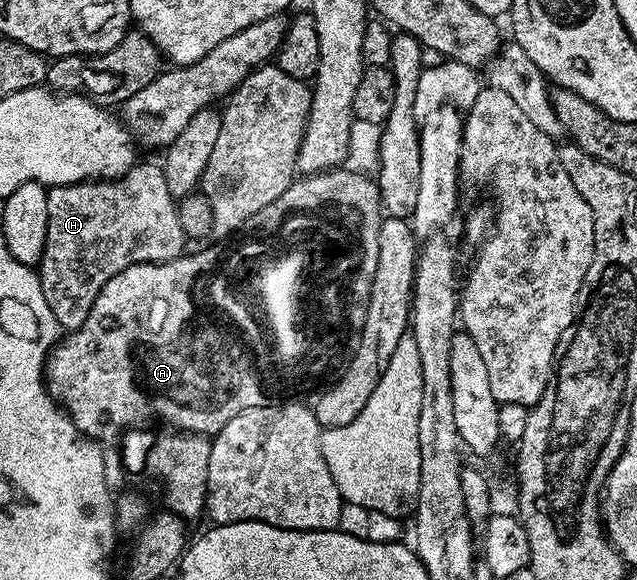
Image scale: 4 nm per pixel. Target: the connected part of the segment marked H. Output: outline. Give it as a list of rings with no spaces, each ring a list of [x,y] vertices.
[[[137,162],[133,164],[129,172],[117,176],[115,180],[86,180],[83,184],[57,184],[48,188],[48,197],[46,198],[46,214],[48,215],[46,246],[42,250],[38,275],[42,286],[42,294],[46,294],[46,302],[54,314],[54,318],[60,323],[61,329],[80,328],[82,322],[86,322],[102,286],[106,286],[106,282],[110,282],[110,278],[114,278],[114,274],[122,274],[122,270],[126,270],[135,264],[161,264],[162,262],[170,262],[182,255],[185,251],[184,224],[180,221],[180,212],[176,209],[176,204],[177,201],[170,194],[170,186],[166,186],[164,169],[159,163],[143,164],[143,162]]]

